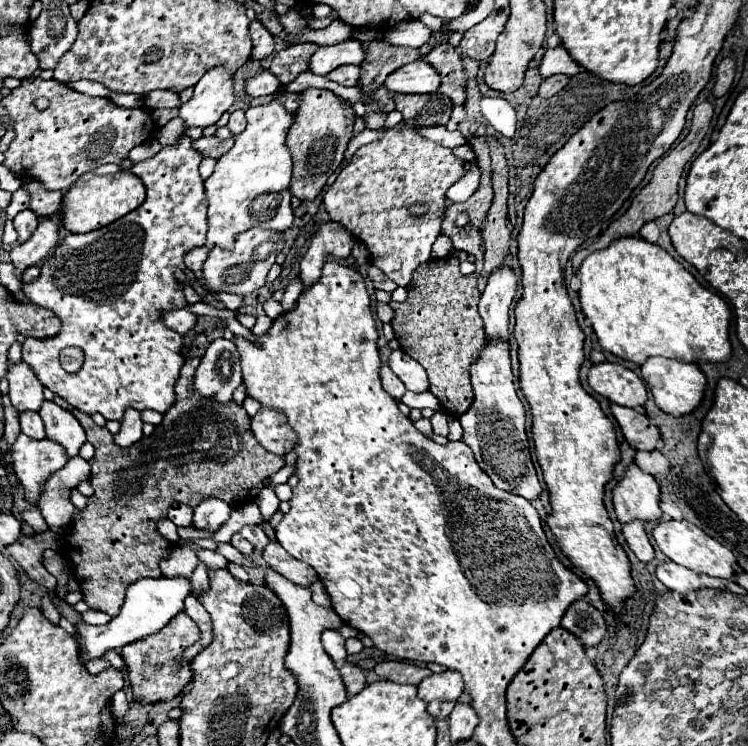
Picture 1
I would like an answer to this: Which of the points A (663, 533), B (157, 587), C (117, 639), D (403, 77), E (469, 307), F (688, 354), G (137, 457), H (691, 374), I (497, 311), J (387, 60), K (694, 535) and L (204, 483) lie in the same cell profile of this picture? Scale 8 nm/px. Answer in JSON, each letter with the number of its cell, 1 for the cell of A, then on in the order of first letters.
{"A":1,"B":2,"C":2,"D":3,"E":4,"F":5,"G":6,"H":7,"I":8,"J":9,"K":1,"L":6}

